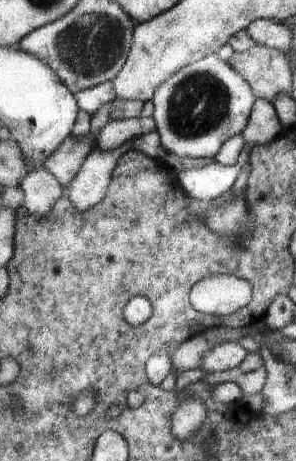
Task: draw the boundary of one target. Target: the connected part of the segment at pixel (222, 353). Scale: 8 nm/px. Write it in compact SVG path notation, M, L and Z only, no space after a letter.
M223 343L223 345L211 349L209 353L205 353L205 359L203 359L205 363L201 365L201 369L212 372L239 369L249 355L251 355L251 353L239 343Z

